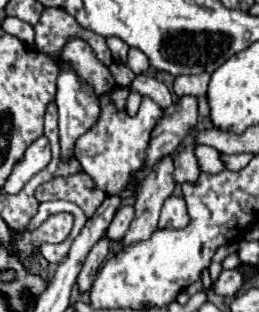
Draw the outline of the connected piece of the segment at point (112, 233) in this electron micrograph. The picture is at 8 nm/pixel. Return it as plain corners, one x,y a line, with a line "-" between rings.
124,204
124,206
120,206
120,210
116,212
116,216
114,216
114,220
112,220
112,224
110,224
110,228
108,228
108,236
114,240
114,242
118,242
122,236
124,236
124,232
126,232
126,228
130,226
130,220
134,218
134,208
130,206
130,204

